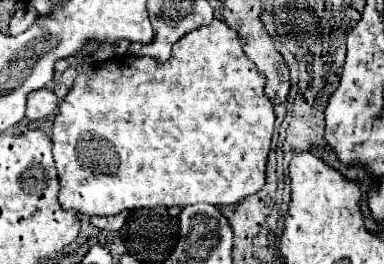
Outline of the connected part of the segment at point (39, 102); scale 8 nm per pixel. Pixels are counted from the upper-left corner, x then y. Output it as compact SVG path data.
M39 89L29 93L27 97L27 119L35 121L41 117L47 117L53 113L53 109L59 105L59 99L51 89Z

